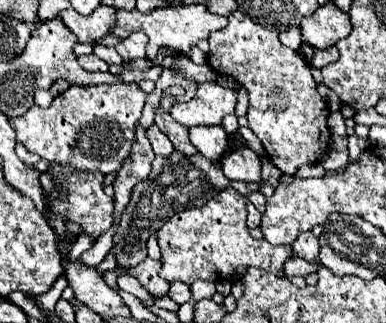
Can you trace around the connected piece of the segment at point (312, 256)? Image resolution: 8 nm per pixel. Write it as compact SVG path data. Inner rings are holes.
M311 231L299 235L293 243L293 253L307 261L319 261L319 239Z

